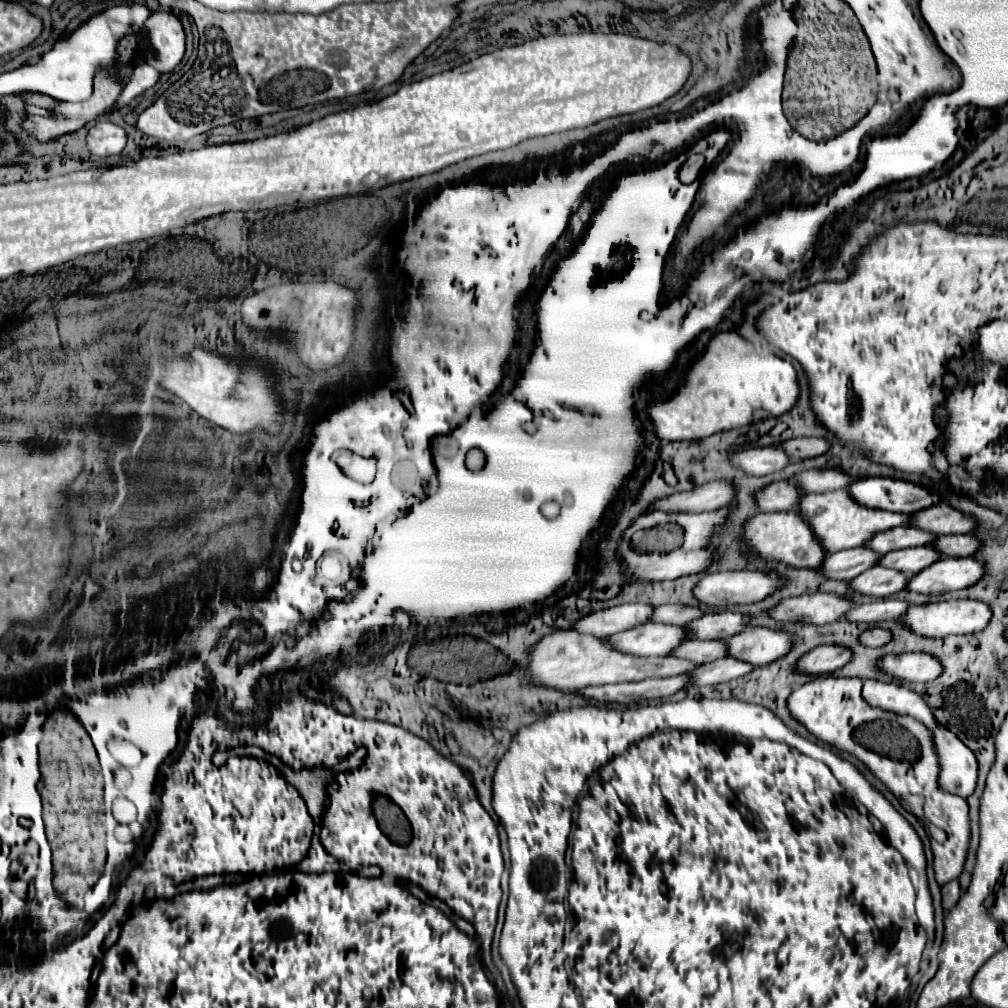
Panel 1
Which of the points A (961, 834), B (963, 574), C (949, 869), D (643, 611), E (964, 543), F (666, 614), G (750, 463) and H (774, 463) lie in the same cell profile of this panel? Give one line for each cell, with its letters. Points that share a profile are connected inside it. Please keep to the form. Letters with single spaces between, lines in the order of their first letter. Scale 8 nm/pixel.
A C
B
D
E
F
G H

